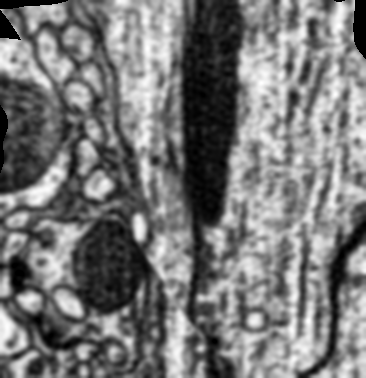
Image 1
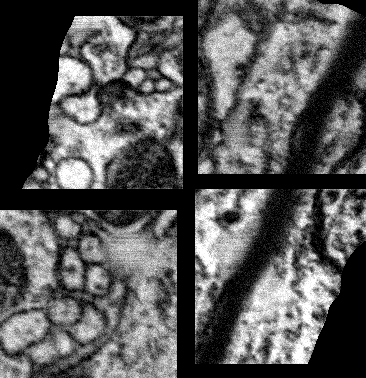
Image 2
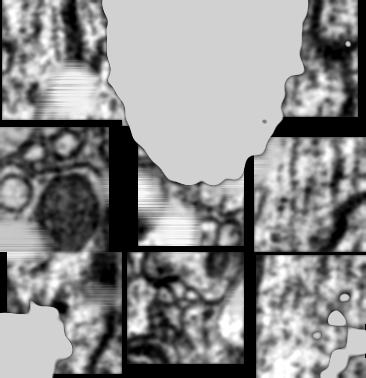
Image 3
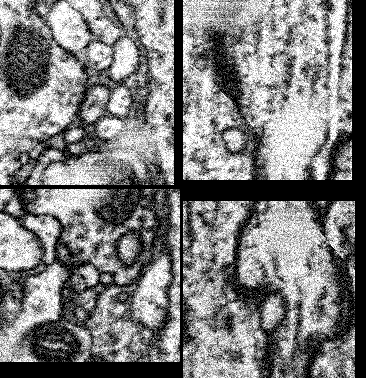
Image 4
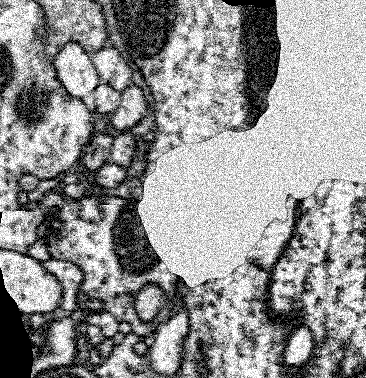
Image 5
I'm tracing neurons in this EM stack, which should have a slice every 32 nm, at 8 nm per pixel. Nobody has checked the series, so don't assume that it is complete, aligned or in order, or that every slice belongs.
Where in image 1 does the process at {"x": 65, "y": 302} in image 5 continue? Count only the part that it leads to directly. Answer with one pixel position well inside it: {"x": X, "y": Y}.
{"x": 30, "y": 300}

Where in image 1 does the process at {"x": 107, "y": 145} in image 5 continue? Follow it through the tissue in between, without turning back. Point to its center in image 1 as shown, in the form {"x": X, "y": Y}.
{"x": 88, "y": 154}

